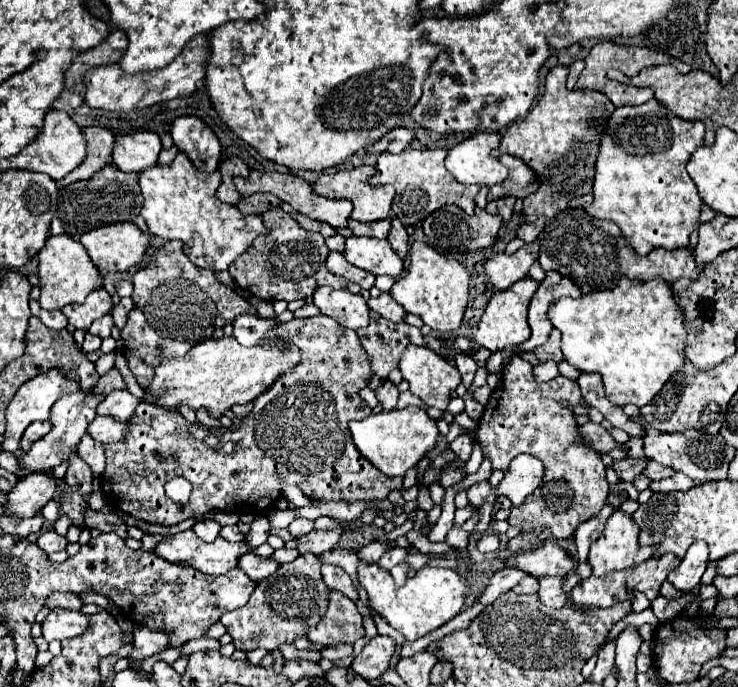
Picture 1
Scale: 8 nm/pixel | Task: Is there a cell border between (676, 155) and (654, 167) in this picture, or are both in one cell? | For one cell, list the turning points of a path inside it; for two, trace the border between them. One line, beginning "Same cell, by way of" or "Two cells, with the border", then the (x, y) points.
Same cell, by way of (663, 156)

